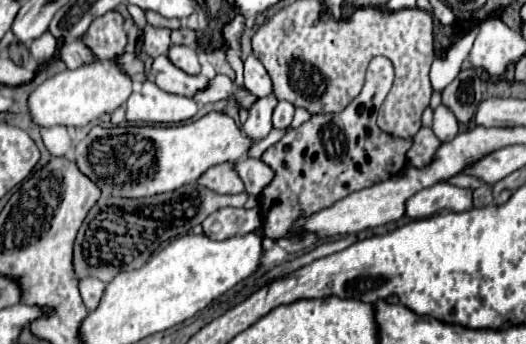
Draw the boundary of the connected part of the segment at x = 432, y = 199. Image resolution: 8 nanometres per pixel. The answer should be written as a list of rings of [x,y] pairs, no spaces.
[[[441,183],[413,195],[409,199],[405,215],[411,219],[425,219],[449,209],[469,209],[469,205],[473,205],[471,189],[463,189],[451,183]]]

